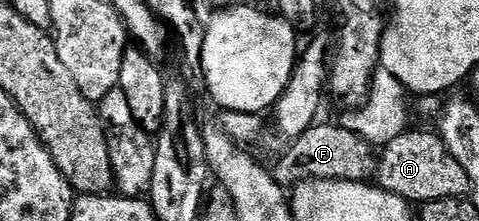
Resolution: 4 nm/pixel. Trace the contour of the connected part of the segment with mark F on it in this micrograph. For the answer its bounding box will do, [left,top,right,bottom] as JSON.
[272,122,379,189]

